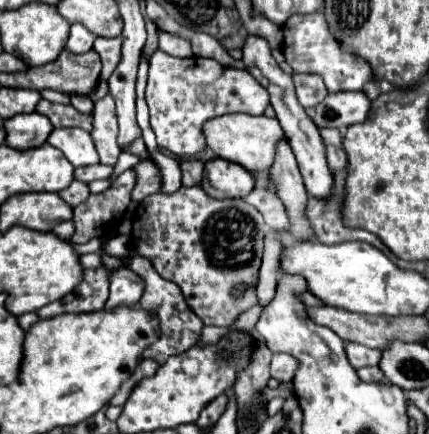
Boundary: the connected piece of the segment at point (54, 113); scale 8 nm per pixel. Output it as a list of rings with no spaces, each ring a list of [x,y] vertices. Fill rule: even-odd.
[[[40,100],[36,106],[36,112],[44,114],[56,128],[84,128],[92,130],[92,114],[82,114],[74,106],[64,106],[64,104],[52,104],[48,100]]]

